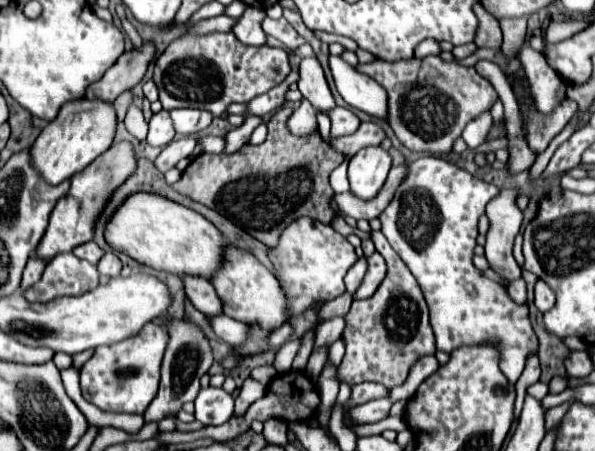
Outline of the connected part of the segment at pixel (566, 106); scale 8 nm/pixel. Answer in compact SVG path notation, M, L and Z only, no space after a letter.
M529 98L529 104L531 104L531 108L529 108L527 140L529 140L529 148L537 154L537 152L543 152L547 148L551 138L557 136L563 130L563 126L569 122L569 118L577 112L577 102L563 100L549 118L535 110L531 98Z

